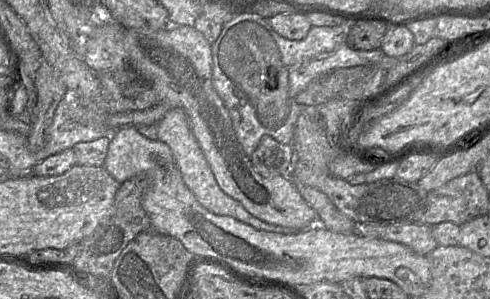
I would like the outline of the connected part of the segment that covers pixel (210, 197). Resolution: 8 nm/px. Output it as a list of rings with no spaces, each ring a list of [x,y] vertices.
[[[171,108],[165,116],[157,123],[158,140],[166,143],[173,154],[175,163],[182,175],[183,181],[189,190],[194,194],[198,202],[208,211],[222,216],[229,216],[255,229],[279,233],[296,234],[298,229],[287,228],[279,225],[264,222],[250,214],[244,206],[227,195],[218,185],[216,178],[208,164],[200,145],[193,135],[186,112],[181,108]]]

